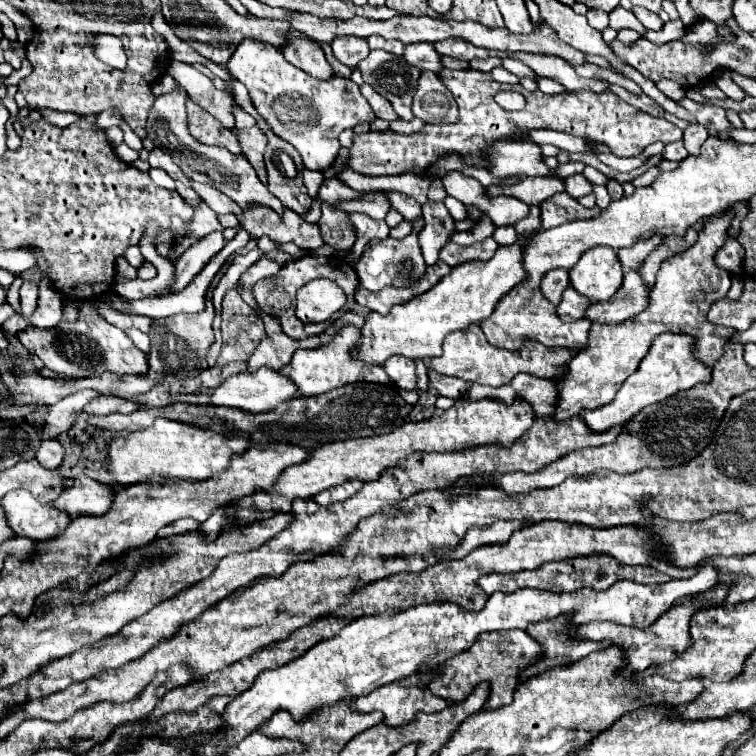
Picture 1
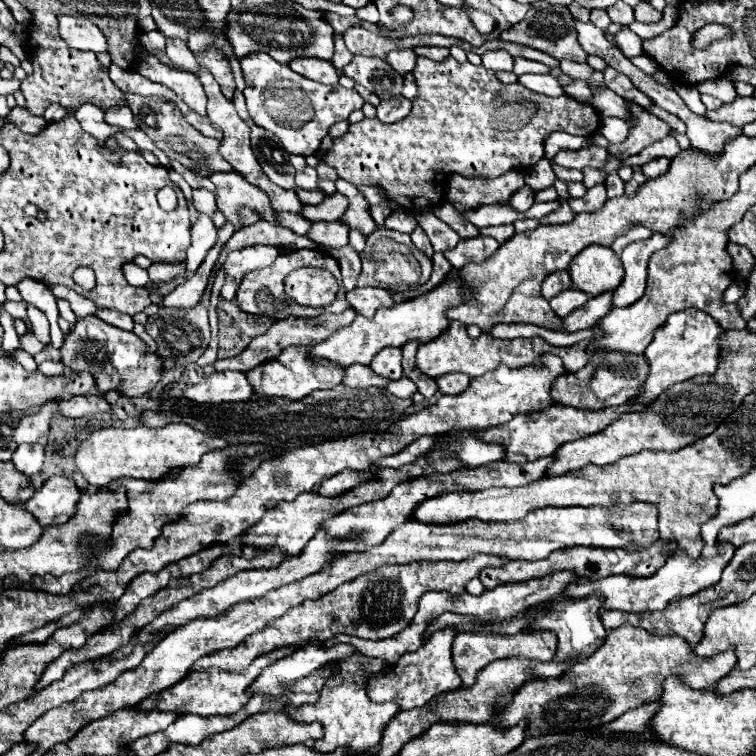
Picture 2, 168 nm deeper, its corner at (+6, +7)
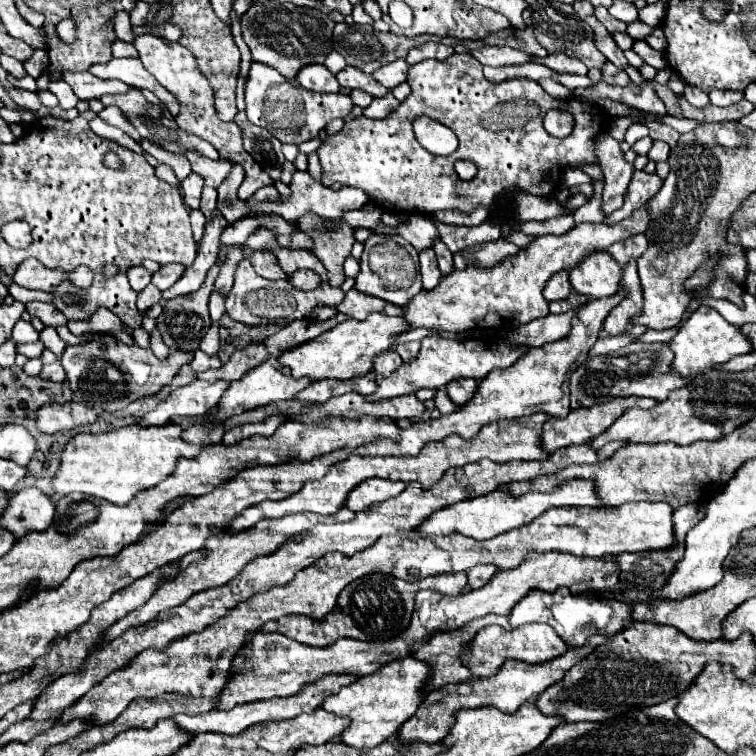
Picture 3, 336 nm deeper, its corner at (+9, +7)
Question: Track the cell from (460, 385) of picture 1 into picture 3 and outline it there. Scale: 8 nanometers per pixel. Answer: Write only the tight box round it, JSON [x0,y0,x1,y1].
[445,379,477,405]

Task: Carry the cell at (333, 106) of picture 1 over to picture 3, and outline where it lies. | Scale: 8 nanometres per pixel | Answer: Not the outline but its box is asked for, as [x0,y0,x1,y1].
[245,63,353,145]

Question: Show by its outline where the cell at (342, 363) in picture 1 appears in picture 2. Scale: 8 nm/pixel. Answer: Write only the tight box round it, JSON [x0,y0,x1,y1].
[246,347,344,401]

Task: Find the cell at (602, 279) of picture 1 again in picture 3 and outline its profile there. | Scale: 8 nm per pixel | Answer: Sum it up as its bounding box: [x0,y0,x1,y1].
[569,251,621,299]

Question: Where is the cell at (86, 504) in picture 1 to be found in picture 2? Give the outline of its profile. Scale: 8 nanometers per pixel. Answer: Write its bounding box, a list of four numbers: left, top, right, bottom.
[24,477,80,527]

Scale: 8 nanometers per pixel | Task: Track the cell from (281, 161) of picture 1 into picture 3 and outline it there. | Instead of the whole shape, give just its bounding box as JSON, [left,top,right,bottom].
[235,111,285,181]

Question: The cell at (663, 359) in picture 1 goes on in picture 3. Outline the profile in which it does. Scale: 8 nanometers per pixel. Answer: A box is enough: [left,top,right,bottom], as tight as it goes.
[667,305,751,377]

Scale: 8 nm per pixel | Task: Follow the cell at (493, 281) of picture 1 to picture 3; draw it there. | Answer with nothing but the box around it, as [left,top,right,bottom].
[279,313,409,381]

